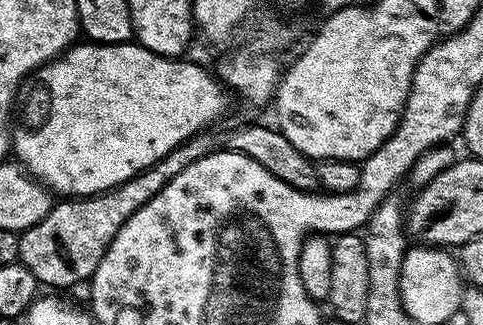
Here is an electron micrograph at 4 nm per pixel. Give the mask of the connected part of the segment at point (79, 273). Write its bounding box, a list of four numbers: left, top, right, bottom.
[18,133,218,291]

